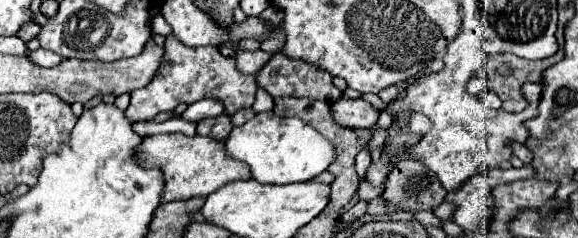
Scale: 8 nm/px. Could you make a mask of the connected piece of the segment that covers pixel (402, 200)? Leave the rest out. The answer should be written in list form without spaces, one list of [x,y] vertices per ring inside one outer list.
[[[401,160],[385,182],[383,198],[403,210],[431,210],[441,204],[447,190],[437,176],[417,160]]]

